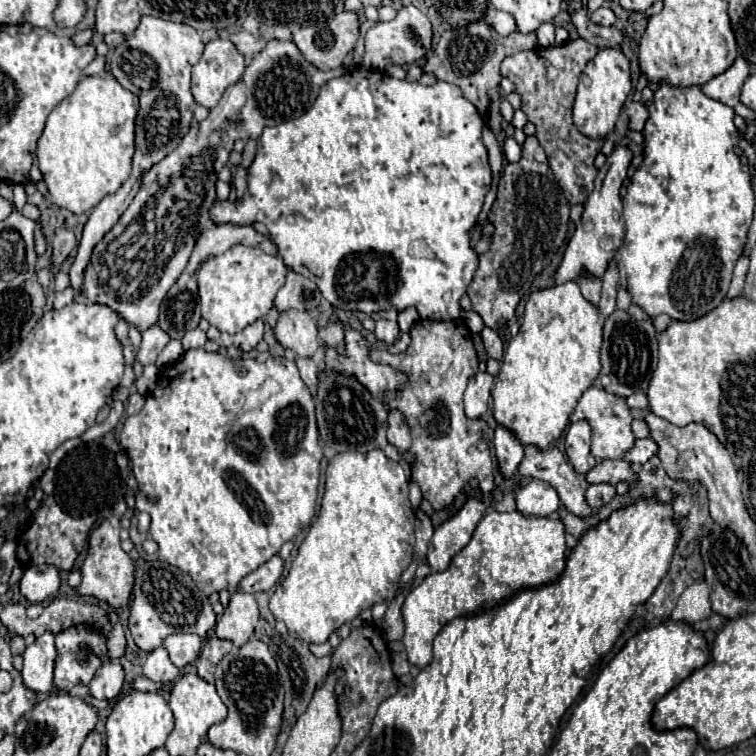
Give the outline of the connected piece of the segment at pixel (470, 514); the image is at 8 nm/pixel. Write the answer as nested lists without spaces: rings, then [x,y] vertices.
[[[469,499],[457,515],[435,529],[427,551],[427,563],[431,571],[445,571],[445,567],[449,567],[453,555],[457,555],[457,551],[469,543],[483,513],[485,505],[477,499]]]

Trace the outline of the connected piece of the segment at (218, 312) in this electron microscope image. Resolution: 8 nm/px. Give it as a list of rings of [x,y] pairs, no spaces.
[[[237,243],[237,247],[205,261],[197,271],[201,315],[219,331],[237,333],[249,323],[261,319],[273,307],[273,299],[285,283],[285,275],[287,267],[281,257],[267,255],[259,247],[245,247]]]

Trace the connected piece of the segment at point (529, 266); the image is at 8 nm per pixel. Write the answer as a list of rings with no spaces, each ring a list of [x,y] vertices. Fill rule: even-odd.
[[[527,137],[523,145],[523,157],[519,163],[509,163],[499,181],[499,193],[493,203],[489,219],[495,223],[493,245],[487,253],[479,255],[479,267],[473,275],[473,281],[467,287],[467,295],[473,301],[473,309],[483,317],[485,325],[499,331],[507,321],[515,316],[516,308],[525,293],[529,293],[531,281],[541,273],[545,261],[555,255],[563,245],[569,229],[569,201],[565,199],[561,187],[553,179],[553,171],[547,165],[545,151],[541,149],[535,137]]]

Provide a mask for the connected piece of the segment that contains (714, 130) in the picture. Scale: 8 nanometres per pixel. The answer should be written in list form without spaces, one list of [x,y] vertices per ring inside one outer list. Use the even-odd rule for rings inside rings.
[[[661,83],[659,89],[655,91],[653,103],[649,105],[649,121],[643,129],[645,161],[635,171],[633,181],[627,189],[627,195],[623,197],[623,215],[625,215],[625,223],[627,223],[627,233],[625,233],[623,247],[619,249],[619,253],[615,257],[617,257],[617,269],[619,269],[619,285],[631,293],[633,303],[639,305],[647,313],[647,317],[651,317],[651,319],[661,315],[661,313],[667,313],[671,319],[681,319],[681,321],[699,319],[701,315],[707,315],[709,311],[713,311],[713,307],[717,307],[725,299],[725,293],[729,289],[729,281],[733,275],[733,267],[735,267],[737,259],[741,257],[747,229],[749,229],[749,223],[753,219],[751,173],[749,173],[749,167],[743,167],[739,163],[739,157],[733,151],[733,147],[737,145],[737,127],[733,125],[733,117],[735,117],[735,113],[731,107],[705,97],[701,87],[673,89],[667,83]]]

